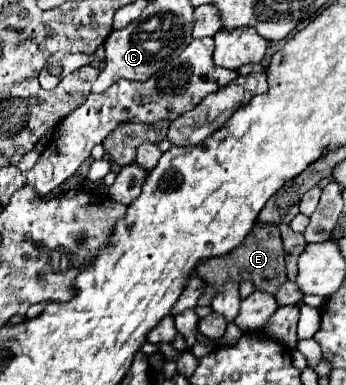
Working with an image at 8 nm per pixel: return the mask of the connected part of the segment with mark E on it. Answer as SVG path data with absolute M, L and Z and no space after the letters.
M256 222L252 232L246 236L246 240L232 252L216 258L206 258L196 266L196 276L204 278L206 284L212 284L216 290L226 282L244 282L252 280L256 290L274 294L278 286L286 280L286 270L284 270L284 248L282 248L282 238L278 232L276 224L260 224Z

